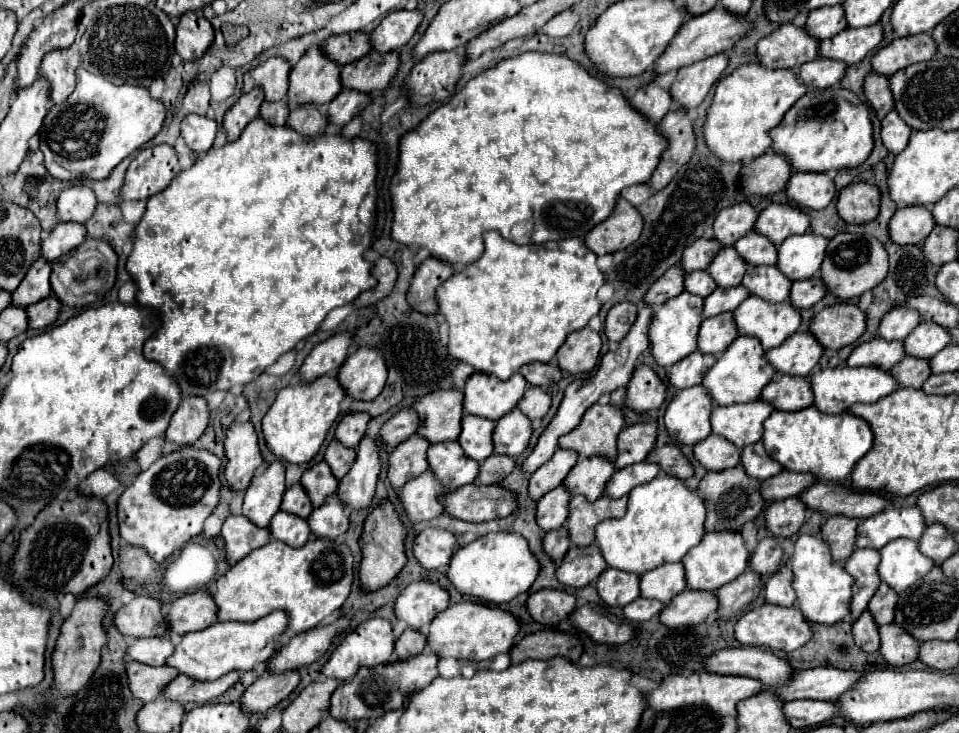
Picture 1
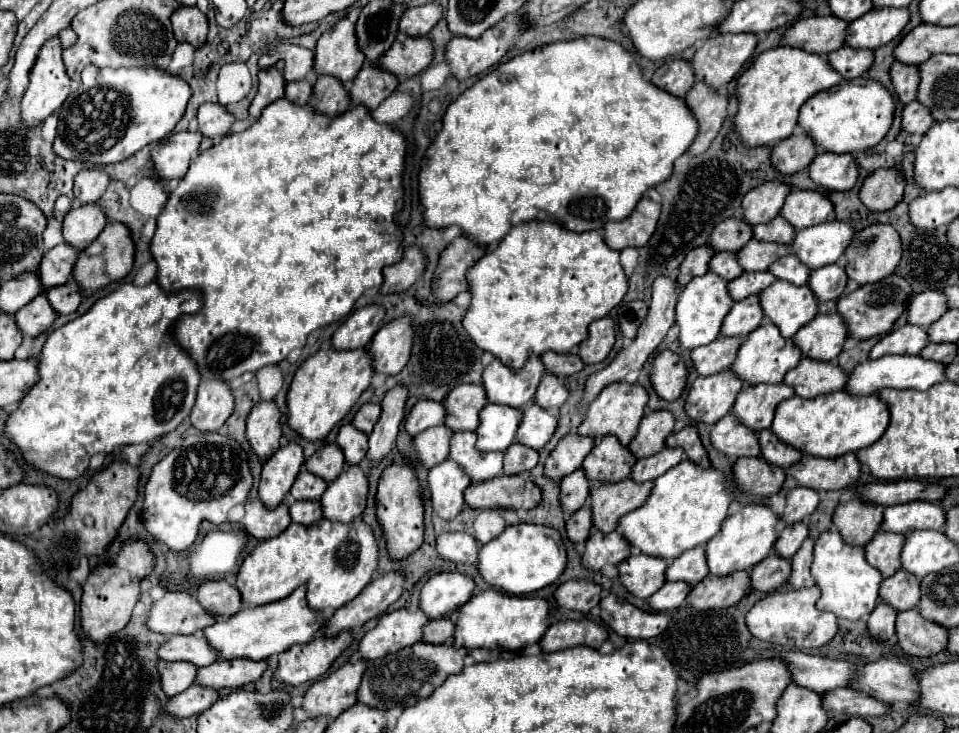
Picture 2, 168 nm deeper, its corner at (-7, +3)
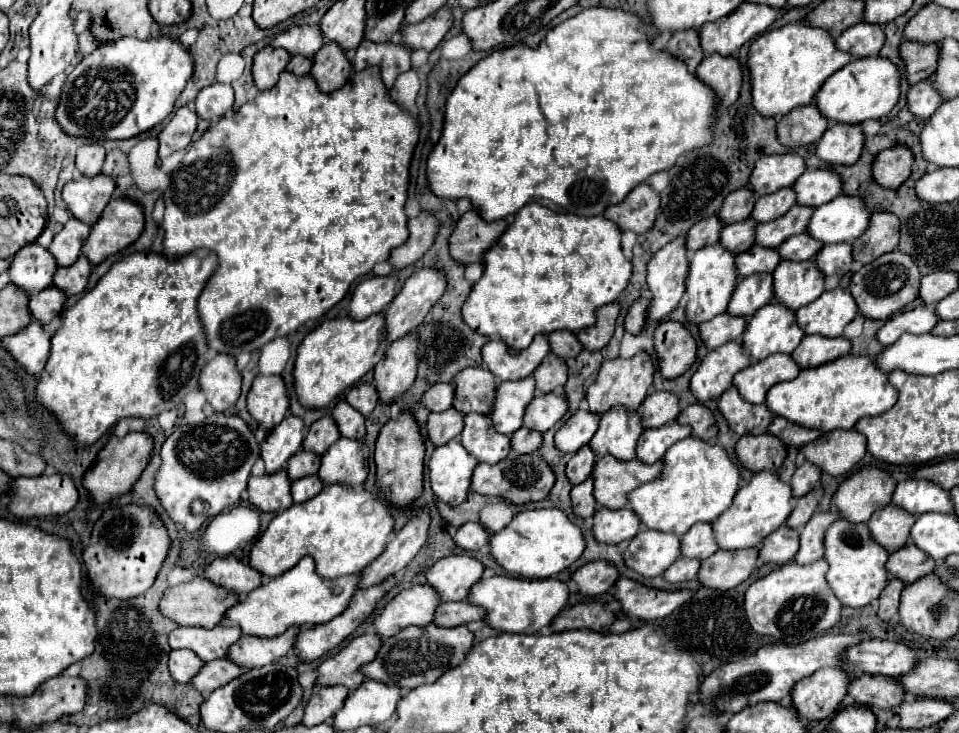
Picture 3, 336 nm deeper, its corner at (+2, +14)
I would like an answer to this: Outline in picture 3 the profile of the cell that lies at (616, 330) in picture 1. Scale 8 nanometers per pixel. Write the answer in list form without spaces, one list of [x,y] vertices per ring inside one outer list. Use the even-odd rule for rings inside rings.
[[[637,298],[627,316],[625,316],[625,332],[629,334],[639,334],[645,326],[645,312],[647,312],[647,306],[649,306],[649,300],[647,298]]]

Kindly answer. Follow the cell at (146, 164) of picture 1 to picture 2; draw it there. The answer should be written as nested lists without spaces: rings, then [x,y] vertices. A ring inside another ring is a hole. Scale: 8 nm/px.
[[[180,131],[156,143],[152,149],[154,173],[164,181],[182,179],[188,171],[192,153],[198,151],[200,141],[202,141],[202,133]]]

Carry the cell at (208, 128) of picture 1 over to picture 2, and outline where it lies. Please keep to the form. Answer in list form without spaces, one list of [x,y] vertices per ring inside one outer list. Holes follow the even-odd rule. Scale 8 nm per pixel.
[[[204,103],[198,107],[198,131],[204,137],[220,139],[230,131],[234,121],[234,115],[228,113],[220,103]]]

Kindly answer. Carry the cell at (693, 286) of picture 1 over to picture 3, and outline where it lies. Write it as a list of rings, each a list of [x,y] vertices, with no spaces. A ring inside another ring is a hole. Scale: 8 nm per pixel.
[[[751,218],[737,222],[737,224],[729,224],[723,226],[721,230],[721,246],[733,254],[741,254],[745,250],[749,250],[753,246],[753,226],[757,222],[753,222]]]

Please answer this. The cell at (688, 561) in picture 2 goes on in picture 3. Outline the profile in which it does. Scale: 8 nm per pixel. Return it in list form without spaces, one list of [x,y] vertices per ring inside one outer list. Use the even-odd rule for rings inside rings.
[[[707,522],[695,524],[687,534],[681,536],[681,556],[685,558],[705,560],[715,552],[717,552],[717,544],[713,542],[711,524]]]

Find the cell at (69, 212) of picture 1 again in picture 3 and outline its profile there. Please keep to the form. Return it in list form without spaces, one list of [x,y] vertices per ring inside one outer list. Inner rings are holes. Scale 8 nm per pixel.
[[[89,144],[89,146],[81,146],[77,150],[75,156],[75,168],[83,174],[93,178],[95,174],[101,172],[101,166],[105,162],[105,150],[99,144]]]

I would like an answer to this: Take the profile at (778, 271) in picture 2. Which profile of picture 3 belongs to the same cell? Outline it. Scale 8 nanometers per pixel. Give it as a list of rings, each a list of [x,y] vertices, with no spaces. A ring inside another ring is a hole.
[[[797,234],[789,240],[785,240],[777,252],[783,260],[793,260],[793,262],[805,262],[805,260],[811,260],[817,250],[821,248],[821,244],[813,242],[813,238],[809,238],[809,234]]]

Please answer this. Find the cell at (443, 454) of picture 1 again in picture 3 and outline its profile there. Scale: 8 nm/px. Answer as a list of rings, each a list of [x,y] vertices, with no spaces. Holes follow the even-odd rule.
[[[467,414],[465,416],[465,426],[459,434],[459,440],[463,448],[473,454],[479,462],[487,464],[497,464],[499,460],[509,456],[509,438],[503,434],[497,434],[489,416],[483,414]]]

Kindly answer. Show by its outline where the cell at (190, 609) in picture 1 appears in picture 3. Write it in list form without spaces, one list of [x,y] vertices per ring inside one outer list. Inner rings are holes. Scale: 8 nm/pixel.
[[[235,556],[215,558],[211,564],[205,566],[203,578],[235,594],[249,594],[261,584],[261,576],[257,574],[257,570],[253,570],[249,564],[245,566]]]

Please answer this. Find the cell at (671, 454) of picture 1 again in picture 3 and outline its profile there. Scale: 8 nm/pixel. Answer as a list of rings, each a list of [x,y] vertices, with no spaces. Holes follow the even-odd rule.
[[[691,404],[691,406],[687,406],[679,414],[677,422],[683,424],[683,426],[689,426],[691,428],[691,436],[699,438],[703,442],[713,442],[715,436],[717,436],[713,414],[703,404]]]

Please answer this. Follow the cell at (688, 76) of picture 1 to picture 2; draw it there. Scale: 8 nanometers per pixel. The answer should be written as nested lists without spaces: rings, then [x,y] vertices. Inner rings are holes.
[[[718,33],[698,47],[692,65],[698,81],[718,89],[728,85],[752,57],[758,45],[758,35],[748,33]]]

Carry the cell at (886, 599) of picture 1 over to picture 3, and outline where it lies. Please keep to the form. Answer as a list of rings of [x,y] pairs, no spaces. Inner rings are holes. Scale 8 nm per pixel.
[[[903,546],[901,550],[893,552],[885,564],[887,572],[899,580],[903,580],[905,584],[913,584],[915,580],[927,576],[933,570],[935,562],[931,558],[925,558],[925,554],[921,554],[921,550],[917,550],[915,546]]]

